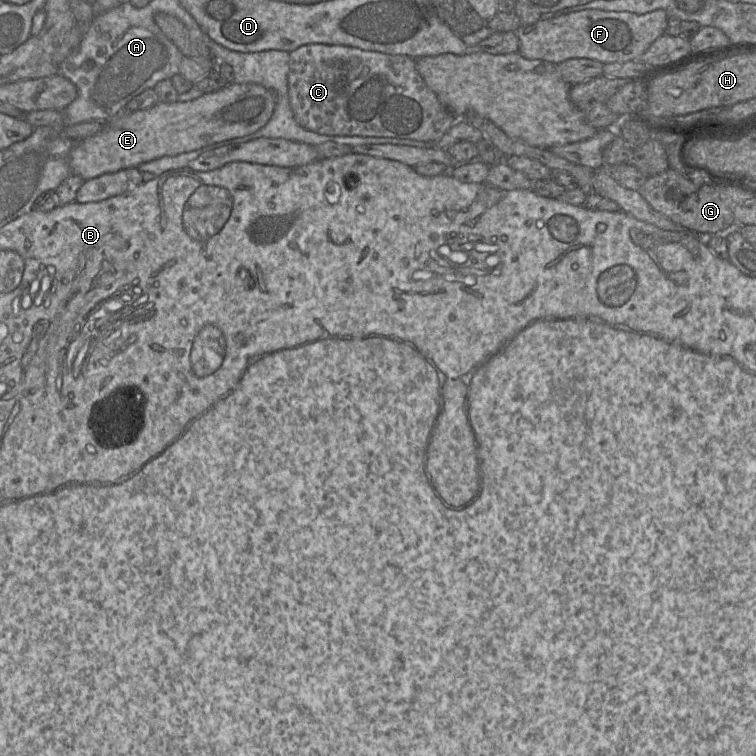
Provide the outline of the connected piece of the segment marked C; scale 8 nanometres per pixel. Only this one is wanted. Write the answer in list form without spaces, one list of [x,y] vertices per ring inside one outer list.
[[[308,44],[289,53],[288,96],[296,122],[329,136],[371,136],[437,142],[457,118],[439,101],[416,69],[415,59],[344,45]]]

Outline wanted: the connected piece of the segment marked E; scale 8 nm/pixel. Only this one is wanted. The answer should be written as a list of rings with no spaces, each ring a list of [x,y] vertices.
[[[231,83],[187,102],[163,103],[135,112],[123,111],[95,135],[76,141],[68,163],[71,174],[89,180],[164,156],[175,156],[204,146],[243,137],[264,127],[277,104],[274,90],[255,83]]]

